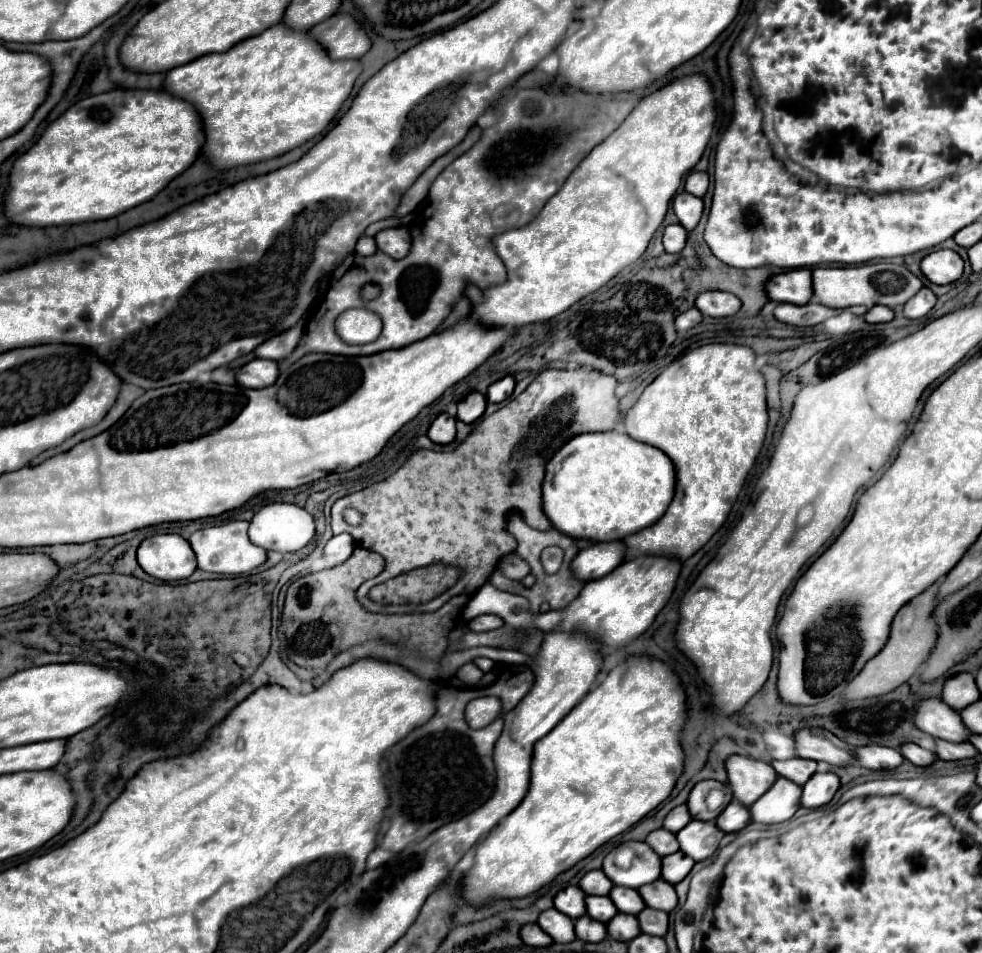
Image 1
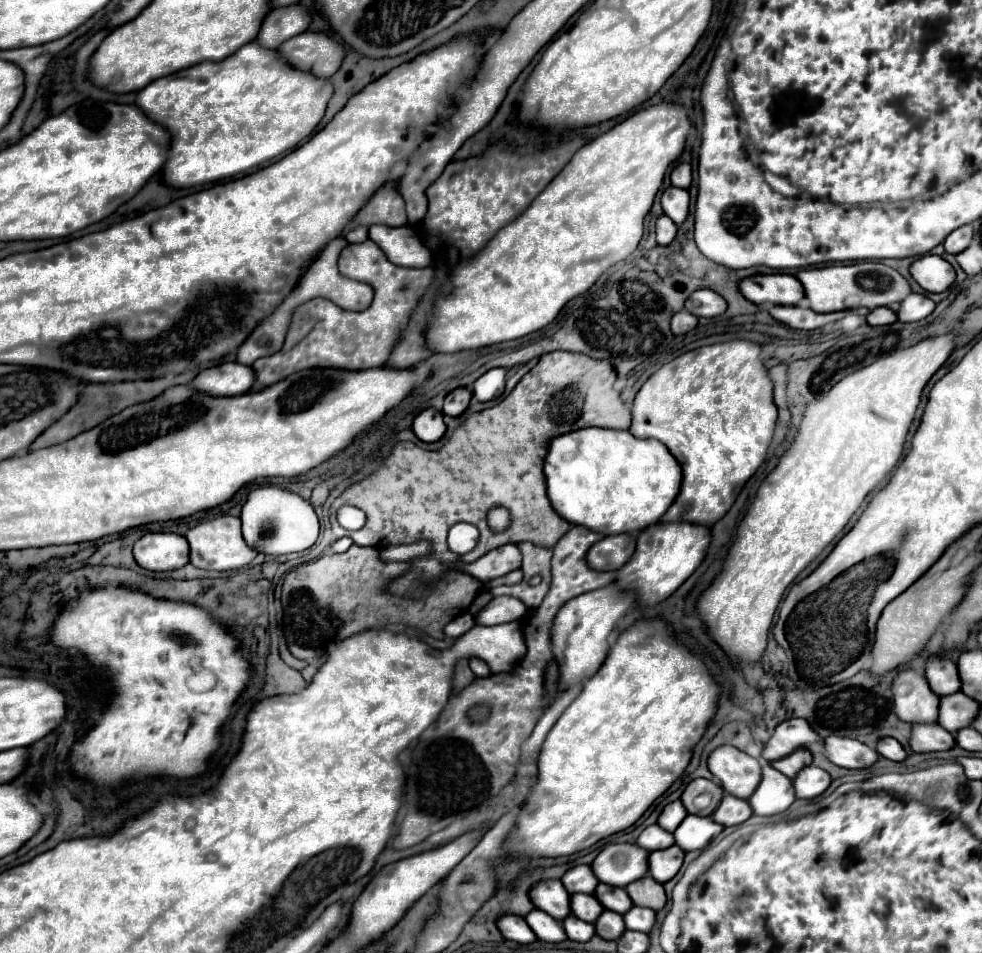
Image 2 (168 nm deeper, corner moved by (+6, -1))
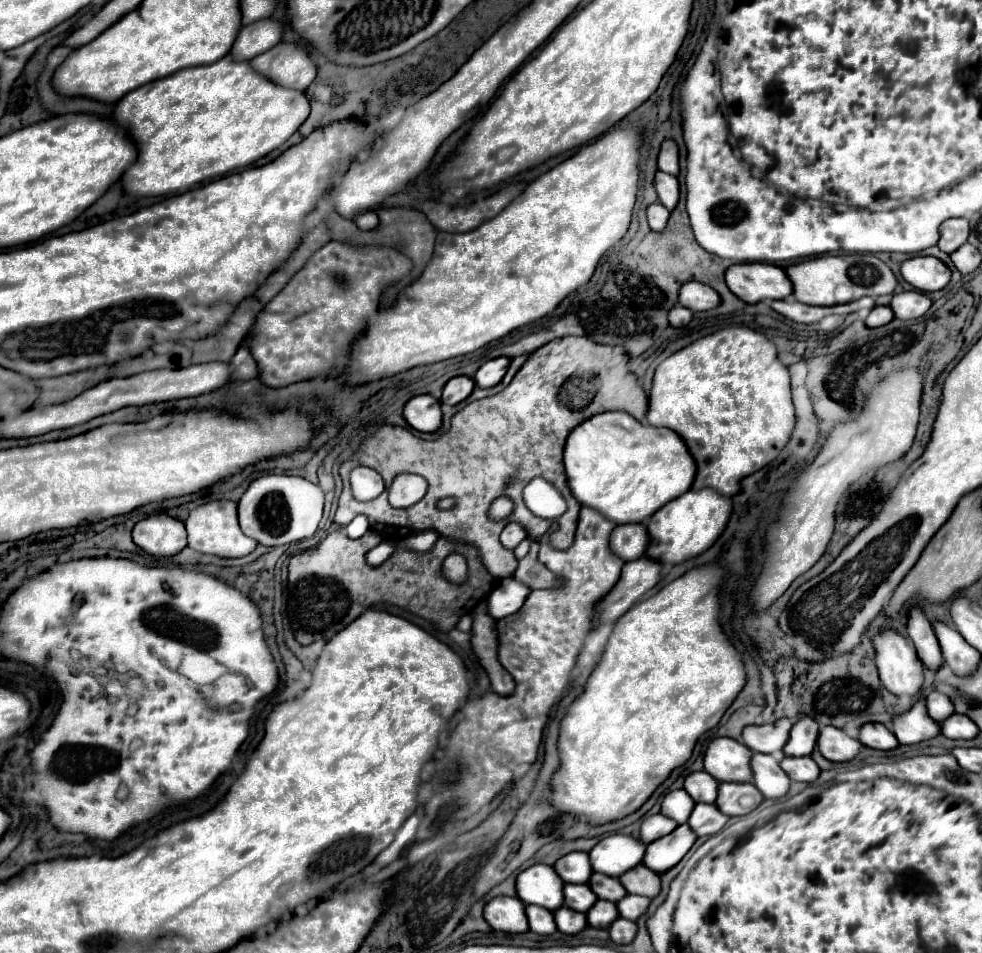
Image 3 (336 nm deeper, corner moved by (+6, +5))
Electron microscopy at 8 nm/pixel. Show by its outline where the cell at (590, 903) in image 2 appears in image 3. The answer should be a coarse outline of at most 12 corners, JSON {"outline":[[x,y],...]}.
{"outline":[[565,884],[565,906],[587,912],[597,896],[587,884]]}

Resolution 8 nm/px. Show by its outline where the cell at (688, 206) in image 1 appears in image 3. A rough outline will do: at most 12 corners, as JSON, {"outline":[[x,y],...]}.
{"outline":[[655,174],[659,202],[675,210],[679,202],[679,180],[671,174]]}

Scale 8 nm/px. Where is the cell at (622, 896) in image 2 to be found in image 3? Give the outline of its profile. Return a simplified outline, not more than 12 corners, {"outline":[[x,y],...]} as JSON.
{"outline":[[597,872],[589,888],[597,898],[619,902],[627,890],[617,878]]}

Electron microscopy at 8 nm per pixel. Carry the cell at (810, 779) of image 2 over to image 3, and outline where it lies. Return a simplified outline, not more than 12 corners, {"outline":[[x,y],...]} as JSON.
{"outline":[[781,758],[781,768],[793,782],[811,784],[821,770],[811,760]]}

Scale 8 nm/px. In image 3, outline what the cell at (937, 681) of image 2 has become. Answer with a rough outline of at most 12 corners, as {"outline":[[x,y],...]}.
{"outline":[[919,608],[909,612],[907,632],[921,662],[943,668],[943,652],[931,622]]}

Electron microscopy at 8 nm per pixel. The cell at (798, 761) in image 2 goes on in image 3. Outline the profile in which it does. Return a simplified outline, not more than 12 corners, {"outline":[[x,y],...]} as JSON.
{"outline":[[801,716],[783,748],[785,756],[807,756],[817,744],[819,724]]}

